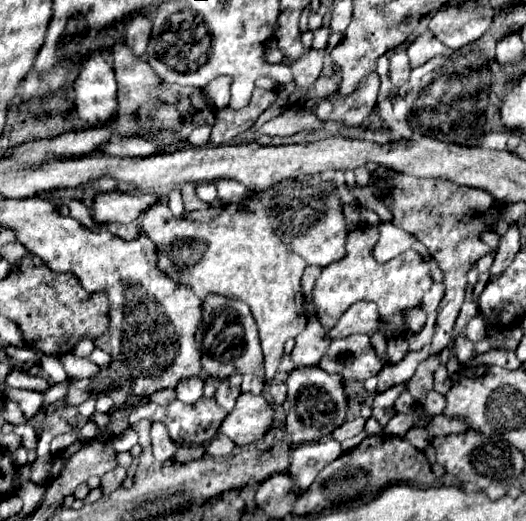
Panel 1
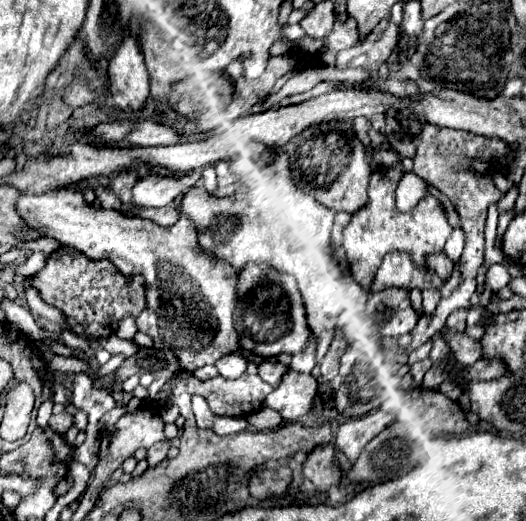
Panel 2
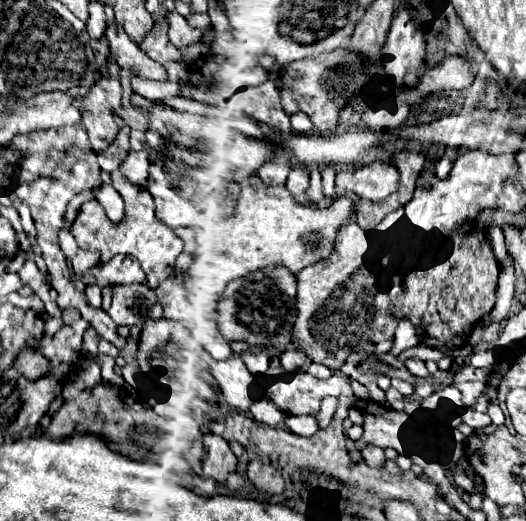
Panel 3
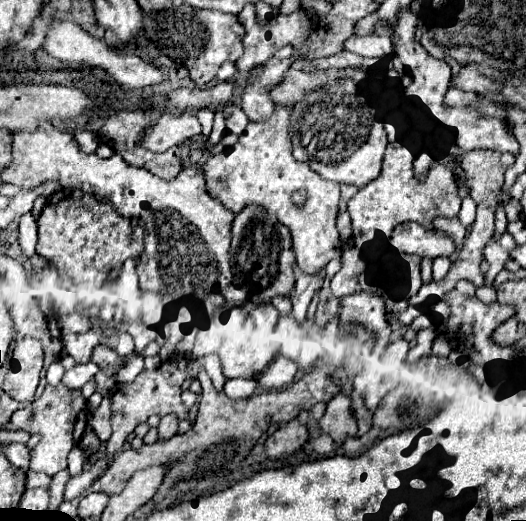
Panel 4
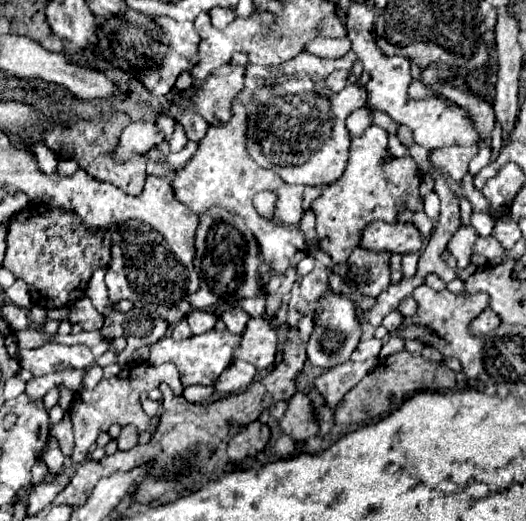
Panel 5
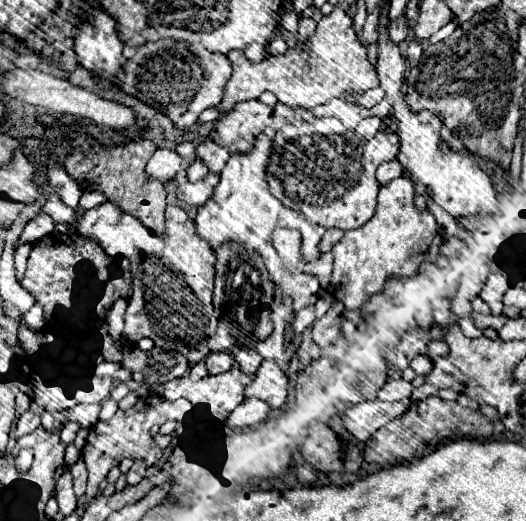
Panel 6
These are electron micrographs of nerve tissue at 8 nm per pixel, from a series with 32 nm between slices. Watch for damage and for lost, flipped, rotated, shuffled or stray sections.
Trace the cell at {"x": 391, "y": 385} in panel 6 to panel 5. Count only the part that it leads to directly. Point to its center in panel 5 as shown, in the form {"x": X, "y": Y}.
{"x": 367, "y": 350}

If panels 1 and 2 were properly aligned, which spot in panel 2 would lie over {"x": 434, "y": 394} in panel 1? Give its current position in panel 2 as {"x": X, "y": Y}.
{"x": 467, "y": 341}

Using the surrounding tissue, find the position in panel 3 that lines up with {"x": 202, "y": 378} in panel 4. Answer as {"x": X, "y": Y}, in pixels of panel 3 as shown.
{"x": 341, "y": 417}

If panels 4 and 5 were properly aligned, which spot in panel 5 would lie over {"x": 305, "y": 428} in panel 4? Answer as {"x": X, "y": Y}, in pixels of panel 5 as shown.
{"x": 267, "y": 429}

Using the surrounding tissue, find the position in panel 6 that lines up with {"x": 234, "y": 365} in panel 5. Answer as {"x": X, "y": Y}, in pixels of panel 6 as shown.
{"x": 248, "y": 403}

